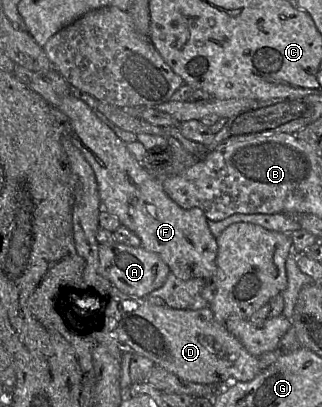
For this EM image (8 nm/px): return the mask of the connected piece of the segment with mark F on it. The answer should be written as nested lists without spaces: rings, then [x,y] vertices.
[[[70,94],[63,98],[59,106],[71,120],[71,140],[91,165],[97,180],[102,209],[116,216],[121,225],[126,226],[141,239],[141,246],[159,254],[171,271],[182,280],[192,278],[210,279],[217,270],[217,238],[208,226],[204,212],[197,207],[184,209],[165,192],[162,180],[146,169],[127,149],[122,141],[106,124],[100,121],[92,108],[84,101]]]

